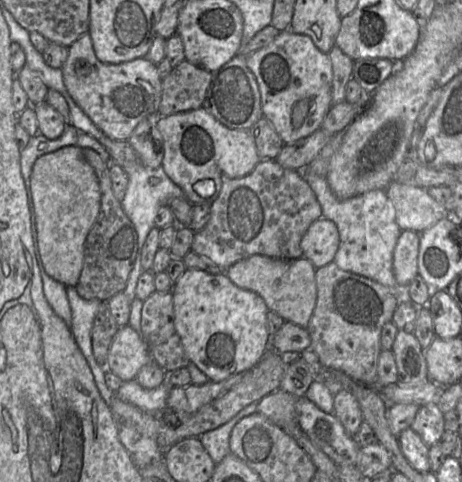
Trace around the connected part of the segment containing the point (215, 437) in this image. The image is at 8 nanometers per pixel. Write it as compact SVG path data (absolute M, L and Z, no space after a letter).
M252 402L225 424L207 431L198 437L215 464L218 464L230 453L230 435L235 424L242 418L256 412L257 404L258 402Z

